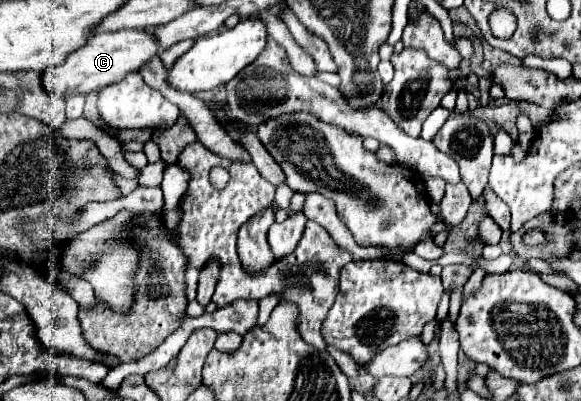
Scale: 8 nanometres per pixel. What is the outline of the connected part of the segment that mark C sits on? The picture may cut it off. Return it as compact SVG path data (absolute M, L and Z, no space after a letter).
M123 29L117 33L95 33L85 47L77 49L67 57L67 61L59 67L43 71L43 87L47 91L55 91L57 95L73 95L73 93L91 93L95 89L103 89L109 83L117 83L125 79L129 73L141 71L153 57L161 57L165 47L157 41L153 31L149 29Z

